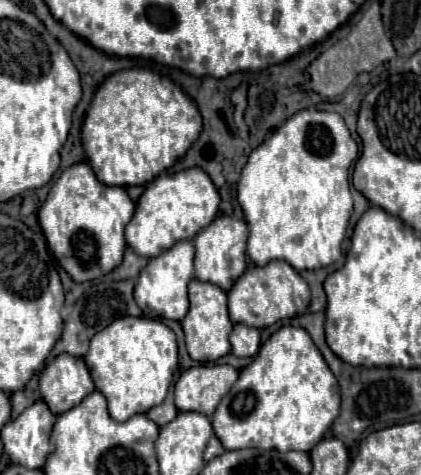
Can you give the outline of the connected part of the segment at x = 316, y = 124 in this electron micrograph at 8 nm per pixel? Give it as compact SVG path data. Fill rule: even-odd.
M300 110L296 114L292 114L282 126L278 126L272 136L268 140L264 140L256 150L250 152L248 162L242 168L242 176L238 180L238 202L244 210L246 216L246 224L250 230L248 236L248 256L252 258L254 264L268 264L268 260L288 260L288 264L292 264L296 270L316 270L316 268L324 268L334 264L340 254L342 254L342 240L346 236L346 226L352 214L352 194L350 194L350 182L348 182L348 170L350 164L354 162L354 158L358 156L358 146L350 136L350 130L346 128L344 120L334 114L334 112L324 112L324 110Z

